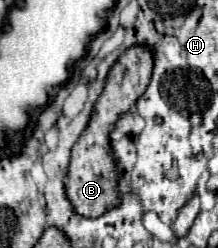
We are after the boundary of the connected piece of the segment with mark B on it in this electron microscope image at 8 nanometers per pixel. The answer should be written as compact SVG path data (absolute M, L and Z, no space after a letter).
M132 45L128 47L122 57L114 63L114 67L108 73L106 85L102 95L94 103L94 113L90 117L88 127L80 135L80 139L72 147L72 157L68 165L68 177L66 177L66 197L72 203L72 209L82 217L100 217L108 209L120 205L120 171L118 163L112 157L112 131L116 127L116 121L130 113L146 91L146 85L150 83L150 73L154 69L154 51L146 49L146 45Z

